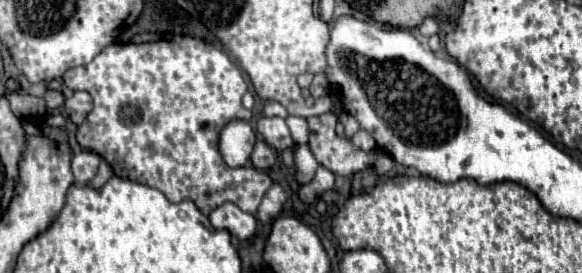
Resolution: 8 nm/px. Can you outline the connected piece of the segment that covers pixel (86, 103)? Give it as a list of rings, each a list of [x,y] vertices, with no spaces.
[[[74,91],[74,95],[66,99],[64,109],[76,125],[82,125],[86,121],[86,115],[92,111],[92,99],[86,91]]]

